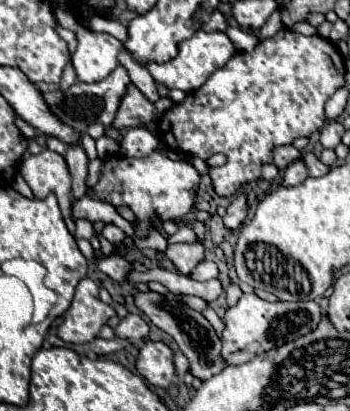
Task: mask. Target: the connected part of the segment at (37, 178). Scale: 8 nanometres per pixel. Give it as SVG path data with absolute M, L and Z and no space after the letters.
M44 149L38 155L32 155L30 159L26 159L20 167L26 183L30 185L30 189L34 191L34 195L38 199L44 199L50 191L56 193L60 207L64 209L64 219L68 223L68 229L74 233L74 221L70 215L70 207L72 207L72 191L70 191L70 183L72 177L68 173L68 165L64 161L62 155Z

